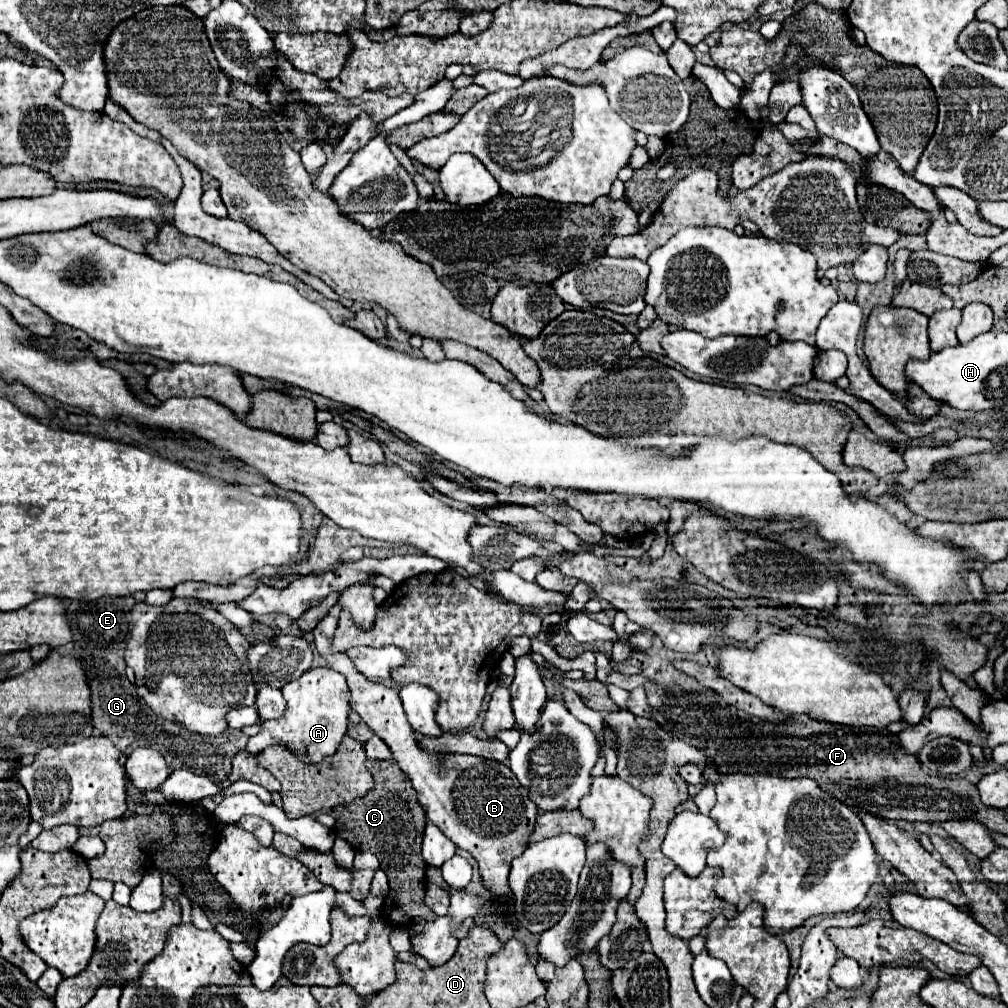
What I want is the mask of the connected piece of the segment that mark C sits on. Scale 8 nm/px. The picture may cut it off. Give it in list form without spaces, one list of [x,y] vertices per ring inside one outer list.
[[[368,760],[366,762],[370,774],[374,776],[374,788],[364,796],[354,800],[352,804],[336,806],[332,816],[336,818],[334,834],[352,844],[354,850],[368,850],[378,856],[382,870],[390,882],[390,894],[394,902],[384,902],[380,916],[390,926],[410,926],[416,916],[424,916],[426,920],[434,920],[436,914],[424,904],[426,890],[426,868],[420,854],[422,834],[426,826],[426,812],[418,802],[418,794],[412,788],[408,776],[396,766],[396,762],[384,760]]]

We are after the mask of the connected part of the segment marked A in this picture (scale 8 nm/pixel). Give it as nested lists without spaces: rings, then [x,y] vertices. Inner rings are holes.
[[[312,668],[298,680],[288,682],[282,688],[282,694],[288,702],[286,712],[278,720],[264,720],[260,724],[260,732],[256,736],[250,736],[246,750],[258,754],[266,746],[284,744],[304,762],[320,762],[322,758],[334,754],[348,726],[350,690],[346,678],[330,668]]]

